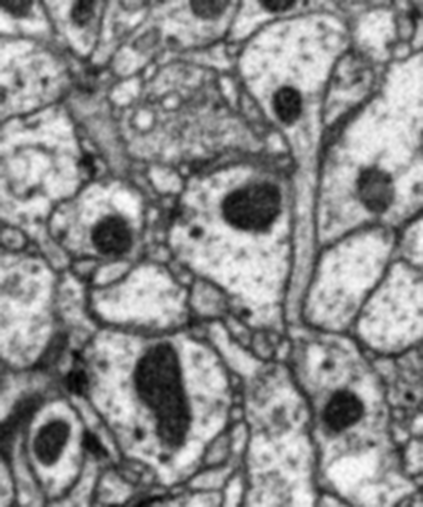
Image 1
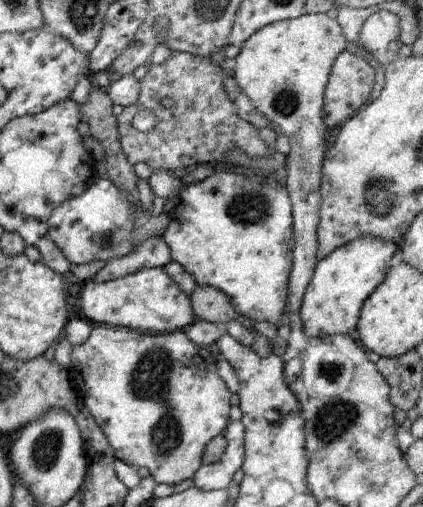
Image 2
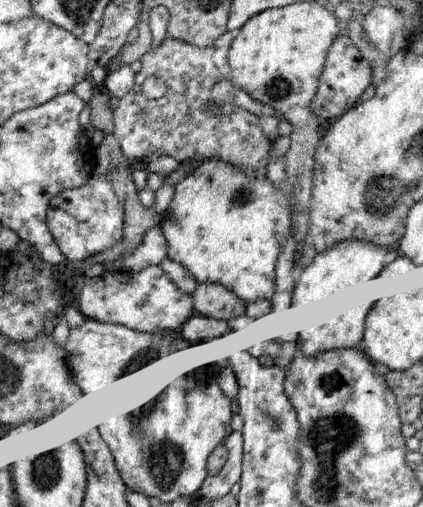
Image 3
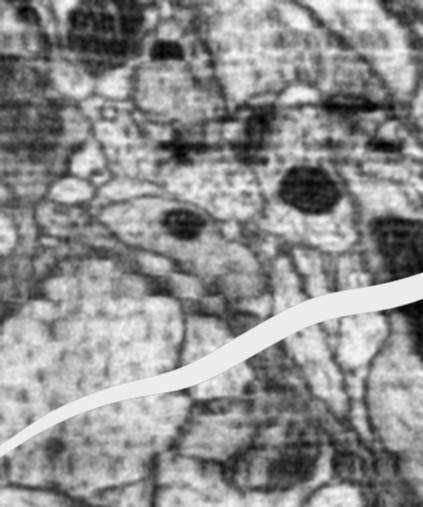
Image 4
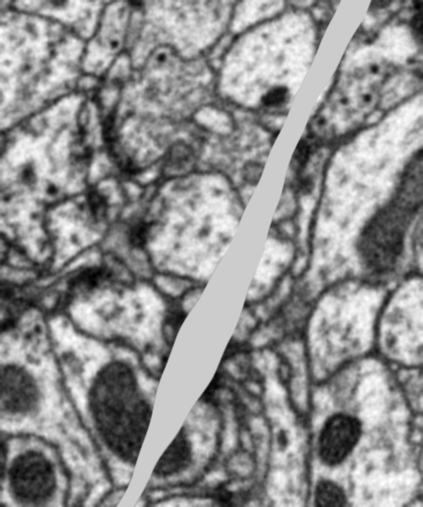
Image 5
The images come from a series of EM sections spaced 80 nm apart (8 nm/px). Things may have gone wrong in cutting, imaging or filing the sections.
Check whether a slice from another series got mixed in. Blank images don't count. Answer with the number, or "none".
4

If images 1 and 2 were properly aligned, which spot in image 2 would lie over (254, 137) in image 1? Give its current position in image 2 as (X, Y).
(254, 137)

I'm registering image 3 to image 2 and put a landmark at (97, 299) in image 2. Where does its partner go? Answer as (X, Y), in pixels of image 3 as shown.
(95, 293)

